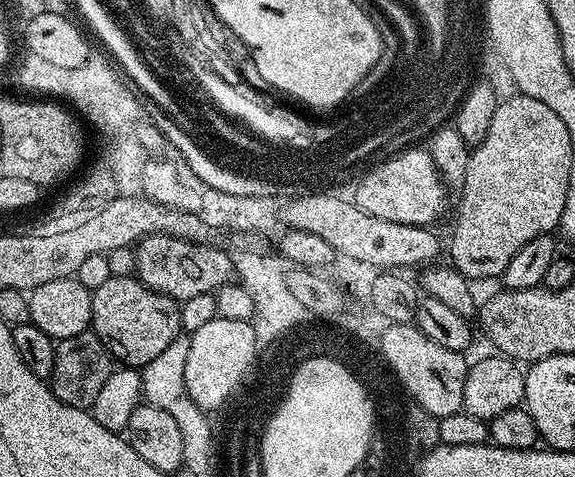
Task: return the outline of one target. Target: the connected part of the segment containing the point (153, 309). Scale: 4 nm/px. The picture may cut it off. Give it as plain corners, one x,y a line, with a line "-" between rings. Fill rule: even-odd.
109,275
103,286
92,289
92,294
91,330
103,342
114,361
122,365
140,370
159,358
176,336
182,335
178,301
151,290
133,276

